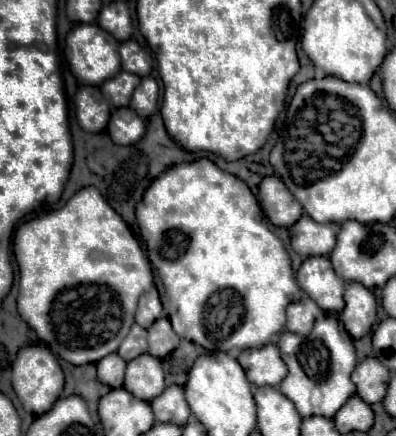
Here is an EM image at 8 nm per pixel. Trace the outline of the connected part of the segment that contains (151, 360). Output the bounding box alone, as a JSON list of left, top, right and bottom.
[124,354,166,402]

